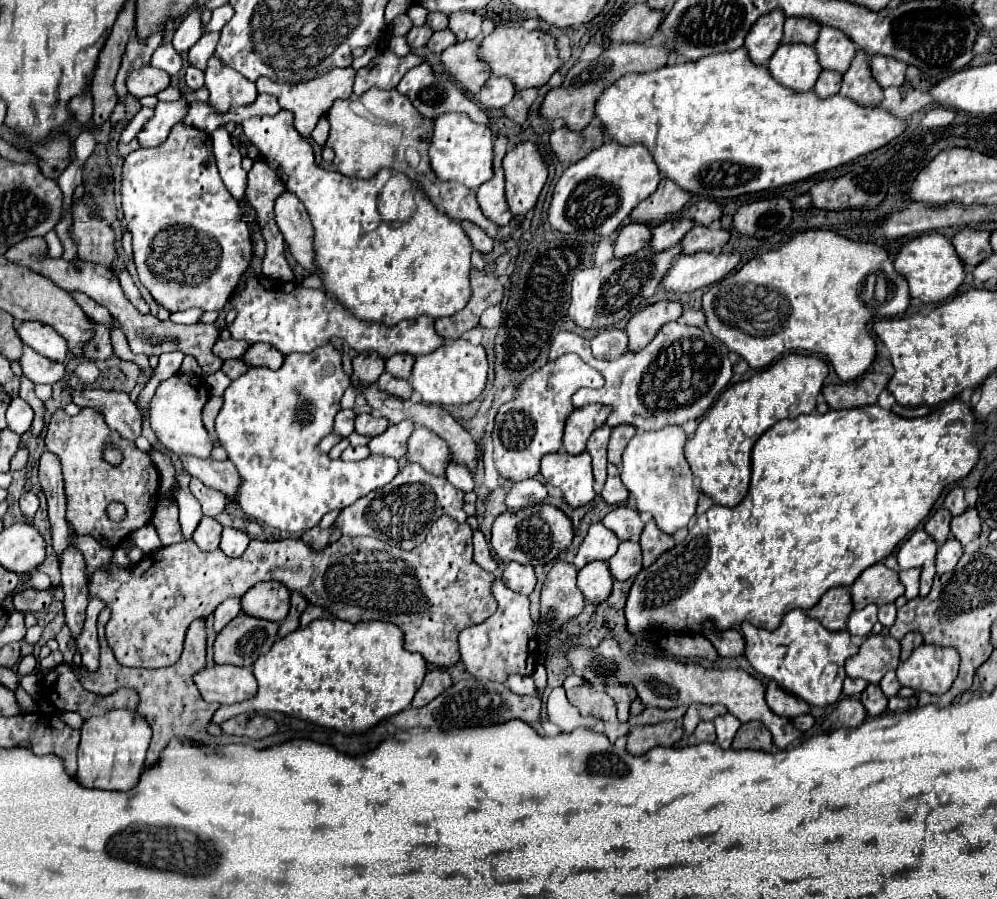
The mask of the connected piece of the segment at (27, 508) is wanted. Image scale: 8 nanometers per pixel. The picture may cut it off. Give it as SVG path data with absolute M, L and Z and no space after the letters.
M28 491L28 493L24 493L20 497L20 509L22 509L24 517L34 517L34 513L38 511L38 507L40 507L40 499L36 497L36 493Z

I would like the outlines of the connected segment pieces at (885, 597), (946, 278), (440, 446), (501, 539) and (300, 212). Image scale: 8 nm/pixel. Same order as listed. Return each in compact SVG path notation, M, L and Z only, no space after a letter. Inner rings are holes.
M876 563L862 571L862 575L858 575L858 579L850 587L854 609L864 609L870 603L894 603L894 599L902 593L904 585L900 583L898 573L884 567L884 563Z
M930 233L916 237L902 245L900 253L894 257L894 267L900 271L910 285L910 295L914 299L922 299L924 303L942 303L948 297L952 297L958 287L966 279L966 265L960 261L956 251L952 249L950 239L946 239L940 233Z
M426 427L414 429L410 441L408 441L408 453L406 453L410 463L418 463L424 471L444 477L446 475L446 465L448 465L448 445L444 439L428 431Z
M540 505L540 511L534 509L524 509L524 513L514 513L506 511L500 517L496 517L494 527L492 527L492 547L496 555L504 561L516 561L522 565L546 565L558 557L560 551L564 551L572 543L574 531L572 531L572 521L568 515L564 515L558 507L554 505Z
M284 191L274 205L276 223L288 241L294 259L308 271L312 267L312 225L304 203L290 191Z

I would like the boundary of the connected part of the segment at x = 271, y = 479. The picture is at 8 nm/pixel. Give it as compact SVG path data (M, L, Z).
M324 345L312 353L290 353L276 371L250 367L230 383L224 391L224 405L216 417L216 435L242 477L238 503L246 517L280 531L308 531L316 527L326 513L352 505L368 491L384 487L396 477L398 461L392 457L370 455L356 463L342 463L318 453L316 443L332 431L332 419L340 411L340 397L348 387L350 379L342 369L342 353L334 345Z

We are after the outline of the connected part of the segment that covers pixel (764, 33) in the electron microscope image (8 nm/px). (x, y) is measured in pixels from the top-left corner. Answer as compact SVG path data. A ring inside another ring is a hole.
M772 11L772 15L764 15L764 19L758 19L754 23L744 41L744 47L754 65L764 65L778 49L782 39L782 25L784 15L780 15L780 11Z

